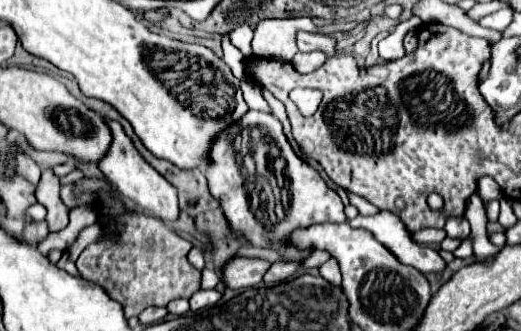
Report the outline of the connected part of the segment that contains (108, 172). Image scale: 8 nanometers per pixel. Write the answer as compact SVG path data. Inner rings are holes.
M107 121L107 125L111 127L111 135L113 135L113 143L107 151L107 159L99 161L99 169L103 171L103 175L109 179L109 183L117 189L117 193L129 201L133 201L139 209L147 211L149 215L171 223L179 219L179 203L177 203L177 191L175 187L163 179L141 155L139 151L133 147L131 139L125 135L123 127L117 121Z

